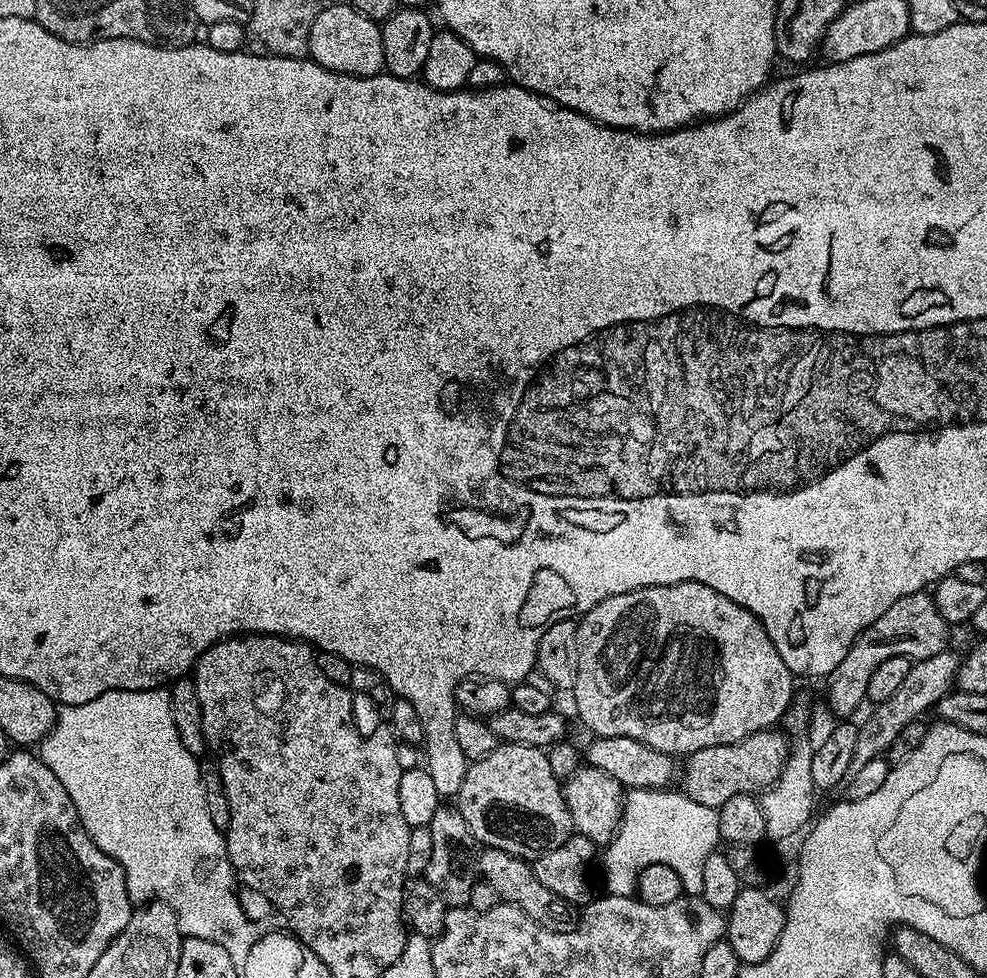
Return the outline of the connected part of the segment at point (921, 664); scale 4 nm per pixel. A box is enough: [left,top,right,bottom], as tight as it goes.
[850,650,961,773]

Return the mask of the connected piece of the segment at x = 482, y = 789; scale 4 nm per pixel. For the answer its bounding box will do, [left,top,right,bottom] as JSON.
[454,743,574,858]

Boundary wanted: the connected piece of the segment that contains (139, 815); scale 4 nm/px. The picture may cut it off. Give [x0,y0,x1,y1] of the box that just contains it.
[38,686,262,962]

